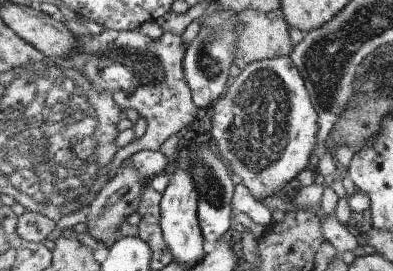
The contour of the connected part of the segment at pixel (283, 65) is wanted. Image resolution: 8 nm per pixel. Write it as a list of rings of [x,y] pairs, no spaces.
[[[290,57],[264,59],[247,65],[211,110],[214,114],[208,137],[212,145],[230,172],[241,178],[241,185],[245,185],[259,203],[268,196],[282,195],[295,185],[301,171],[312,167],[317,150],[318,115],[305,82]]]

